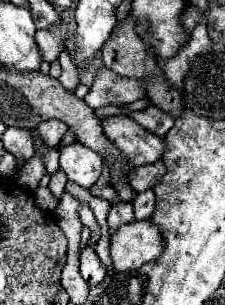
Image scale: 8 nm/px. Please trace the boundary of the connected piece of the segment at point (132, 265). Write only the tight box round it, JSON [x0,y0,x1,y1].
[110,219,164,271]

